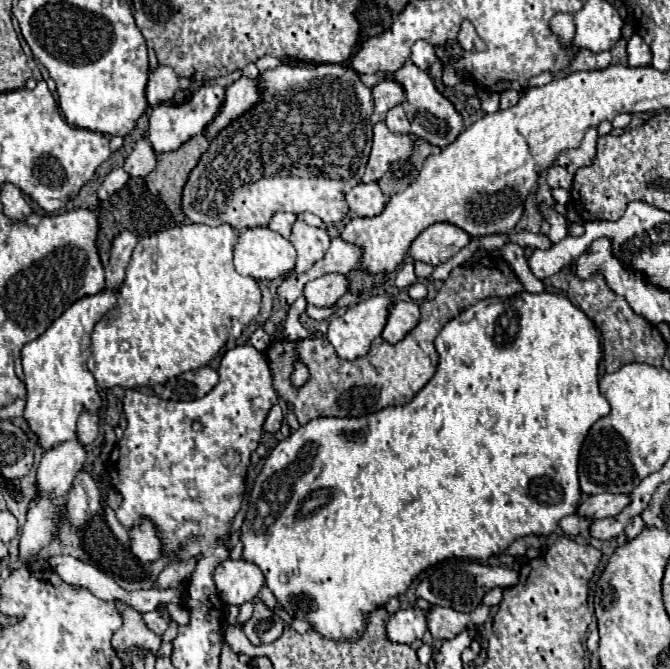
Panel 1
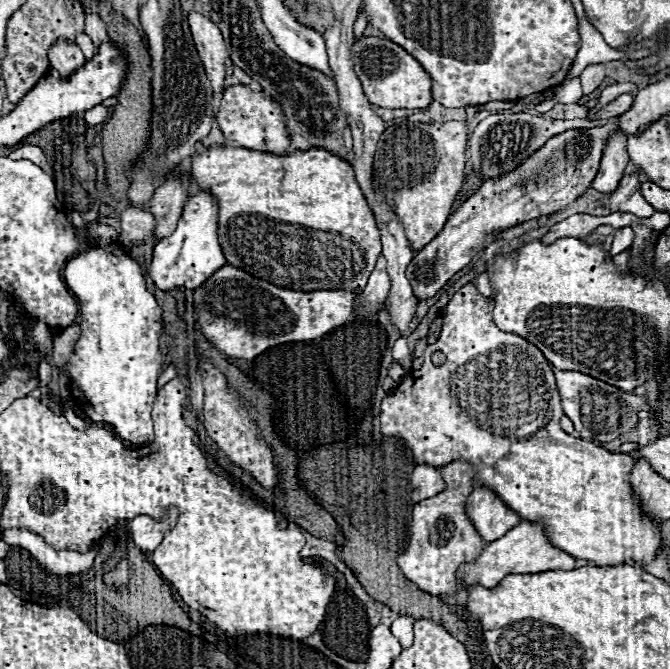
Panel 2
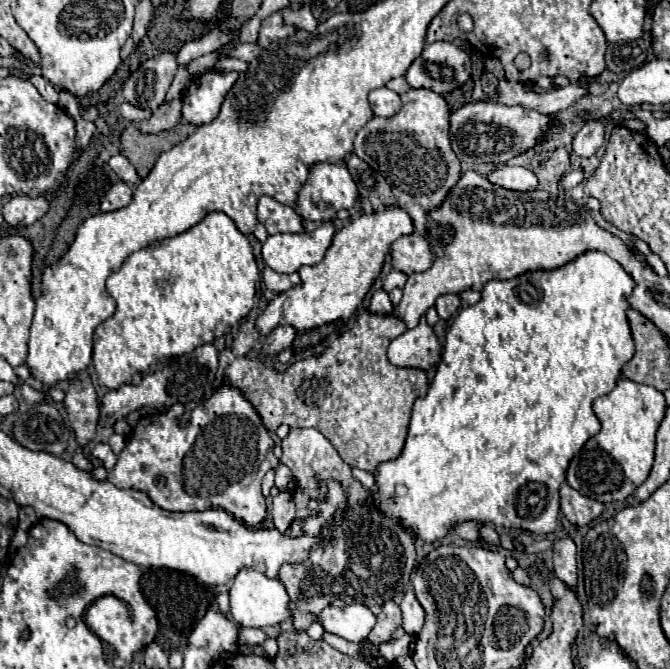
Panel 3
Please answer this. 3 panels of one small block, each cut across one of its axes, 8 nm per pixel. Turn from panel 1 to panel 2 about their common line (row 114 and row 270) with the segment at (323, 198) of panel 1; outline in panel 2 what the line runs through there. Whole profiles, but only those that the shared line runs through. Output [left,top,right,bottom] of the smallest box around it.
[192,144,382,294]

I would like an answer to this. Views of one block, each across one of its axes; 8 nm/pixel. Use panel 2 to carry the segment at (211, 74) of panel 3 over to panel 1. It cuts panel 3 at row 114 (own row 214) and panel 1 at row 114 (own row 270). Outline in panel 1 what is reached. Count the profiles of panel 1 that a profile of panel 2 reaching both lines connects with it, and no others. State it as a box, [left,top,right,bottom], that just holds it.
[148,86,224,154]

